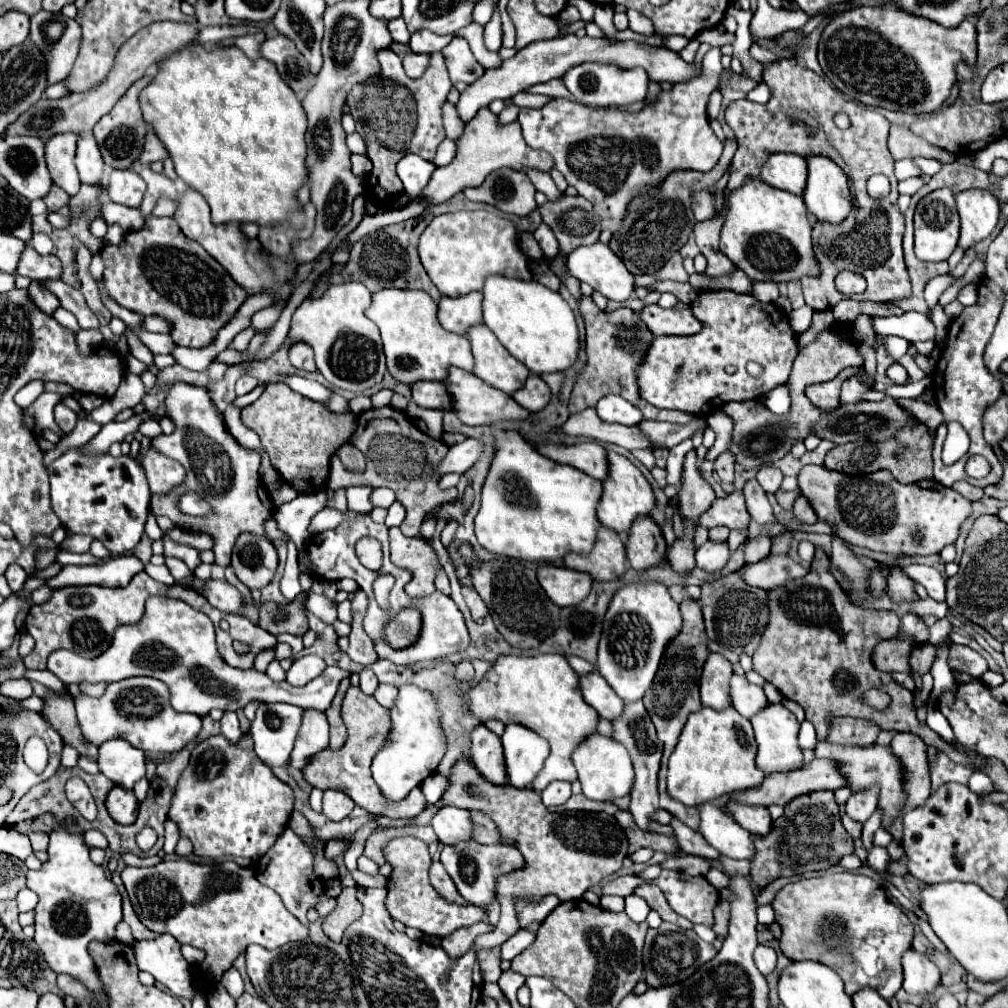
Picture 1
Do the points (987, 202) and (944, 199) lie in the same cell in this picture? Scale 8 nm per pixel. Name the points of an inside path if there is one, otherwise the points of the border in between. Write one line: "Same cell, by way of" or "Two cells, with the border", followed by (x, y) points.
Two cells, with the border (955, 194), (957, 211), (960, 217), (960, 237), (958, 240), (958, 245)

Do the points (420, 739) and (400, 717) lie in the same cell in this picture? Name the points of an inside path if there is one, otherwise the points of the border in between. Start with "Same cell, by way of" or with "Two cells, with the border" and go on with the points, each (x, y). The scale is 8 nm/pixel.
Same cell, by way of (413, 725)

